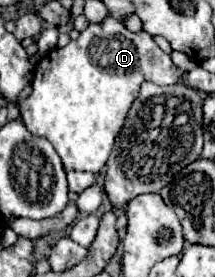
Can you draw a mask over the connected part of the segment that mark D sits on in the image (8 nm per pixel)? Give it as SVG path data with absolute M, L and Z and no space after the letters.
M109 16L103 24L89 24L77 40L71 40L65 48L51 50L35 66L33 92L29 98L19 100L21 120L33 136L45 138L53 144L65 170L85 170L97 174L107 164L115 136L119 134L135 96L139 96L141 82L151 80L155 84L175 84L179 78L179 68L171 62L171 56L157 46L151 34L145 30L133 34Z

